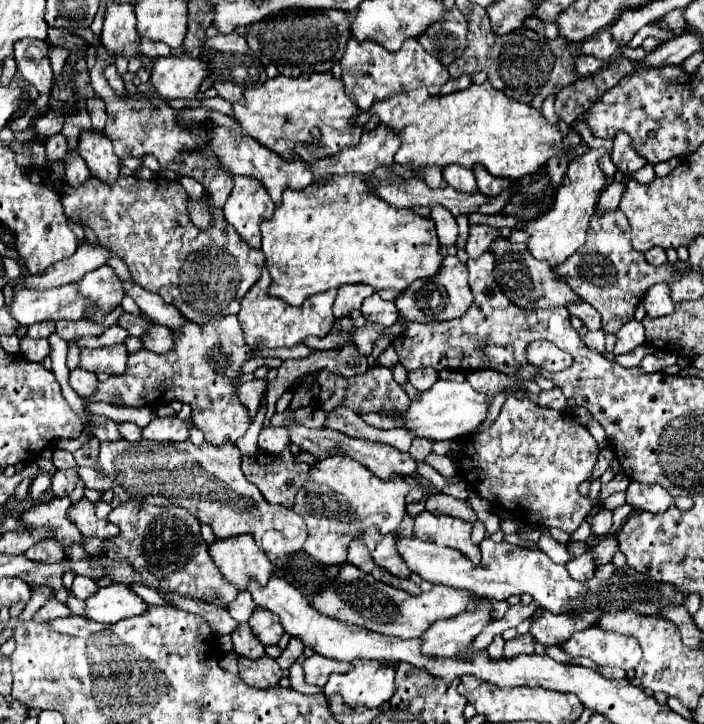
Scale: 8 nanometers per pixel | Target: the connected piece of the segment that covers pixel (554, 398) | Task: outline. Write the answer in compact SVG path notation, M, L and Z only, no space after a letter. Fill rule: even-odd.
M554 386L552 390L542 390L538 394L538 406L552 408L552 410L562 410L562 388Z

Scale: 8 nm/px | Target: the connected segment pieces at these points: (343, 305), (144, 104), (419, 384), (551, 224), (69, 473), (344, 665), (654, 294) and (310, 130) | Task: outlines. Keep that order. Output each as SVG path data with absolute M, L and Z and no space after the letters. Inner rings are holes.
M346 284L338 288L338 296L334 300L334 316L342 318L348 316L352 310L362 306L362 300L374 292L372 286L366 284Z
M100 48L98 56L96 56L96 66L90 70L90 84L94 88L94 92L104 98L106 108L108 108L108 122L104 132L108 134L108 138L114 144L116 156L126 158L128 154L132 156L144 156L144 154L152 154L154 158L158 158L162 168L174 170L180 176L190 176L194 180L198 180L208 196L210 196L210 204L214 208L222 208L230 190L232 190L232 182L228 172L224 172L216 158L204 158L196 152L196 146L200 140L204 140L204 134L196 134L192 130L186 130L182 126L178 126L174 110L162 100L162 98L150 98L150 100L140 100L134 96L118 96L106 82L106 78L102 76L102 68L104 64L114 62L112 54L106 52L104 48Z
M422 368L422 370L414 370L414 372L408 372L408 380L410 384L420 390L420 392L426 392L436 380L438 380L438 374L434 368Z
M604 148L588 150L586 154L572 160L568 166L568 172L566 172L568 184L558 186L556 196L554 196L554 208L550 208L546 216L524 224L524 230L530 234L528 248L536 260L546 260L546 262L550 262L550 266L558 266L584 244L588 220L594 214L598 196L606 186L606 176L598 168L598 160L604 154L606 154Z
M56 470L56 474L52 476L52 492L54 496L68 496L76 484L78 484L78 474L76 470Z
M314 654L312 658L304 660L304 674L306 674L306 682L308 684L316 684L316 686L324 686L330 678L330 674L344 674L346 670L350 670L350 662L342 662L342 660L332 660L320 654Z
M654 284L644 300L642 300L646 312L652 316L652 318L658 318L658 316L666 316L666 314L672 314L674 312L674 300L670 298L670 288L666 284Z
M332 72L302 74L298 78L276 76L266 80L260 88L246 90L244 98L232 104L232 118L236 118L242 134L272 148L272 152L280 154L284 160L292 160L298 154L306 163L334 155L359 142L364 129L350 123L356 112L356 104L344 94L342 80L334 80ZM306 142L320 142L318 152L314 154L316 158L302 148Z

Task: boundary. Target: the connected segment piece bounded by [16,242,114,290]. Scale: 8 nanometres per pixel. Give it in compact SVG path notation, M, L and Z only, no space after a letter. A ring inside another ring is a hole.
M84 242L78 246L78 250L68 260L60 260L60 264L54 264L52 268L48 268L48 272L42 272L40 276L22 278L16 286L16 290L24 288L24 286L34 288L34 290L46 290L46 288L78 282L80 276L84 276L86 272L104 266L110 256L114 256L114 254L108 252L108 248L104 248L100 244Z

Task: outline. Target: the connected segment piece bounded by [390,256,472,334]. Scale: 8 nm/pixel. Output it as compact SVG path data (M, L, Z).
M456 256L444 258L444 264L436 276L416 280L412 286L408 286L406 294L400 294L394 300L394 304L398 308L398 322L390 328L392 334L400 334L400 330L404 330L408 322L434 322L434 320L460 318L472 304L466 264L460 262Z

